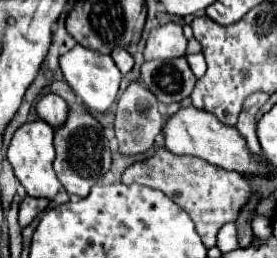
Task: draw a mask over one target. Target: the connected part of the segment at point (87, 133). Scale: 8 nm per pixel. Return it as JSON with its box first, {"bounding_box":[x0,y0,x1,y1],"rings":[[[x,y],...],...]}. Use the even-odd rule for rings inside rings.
{"bounding_box":[54,91,112,197],"rings":[[[66,91],[60,93],[60,97],[64,97],[68,103],[68,119],[62,127],[58,127],[54,135],[54,147],[56,147],[54,171],[62,187],[68,191],[68,195],[86,197],[92,185],[96,185],[108,173],[112,163],[112,153],[108,139],[104,137],[104,127],[86,111],[86,107],[82,107],[82,103],[78,103],[78,97],[72,91],[68,93],[70,95],[66,95]]]}

